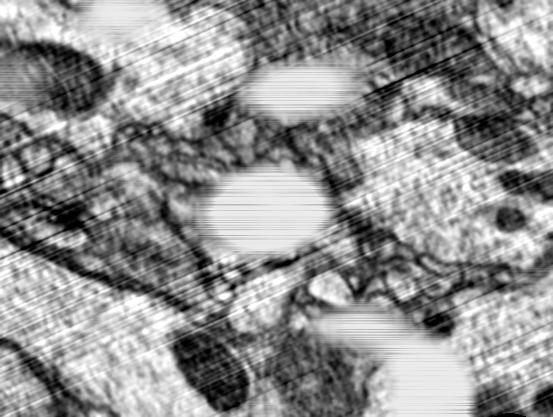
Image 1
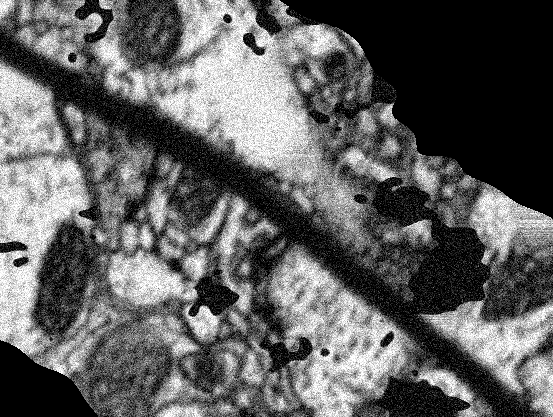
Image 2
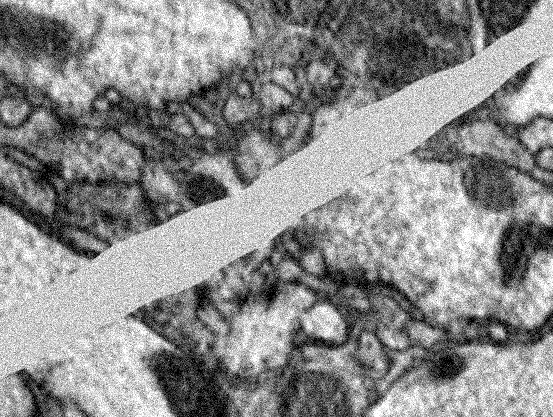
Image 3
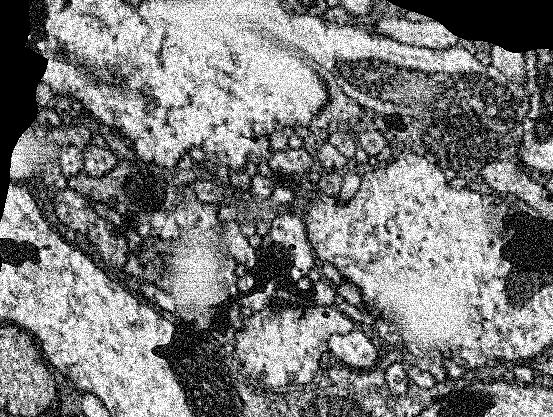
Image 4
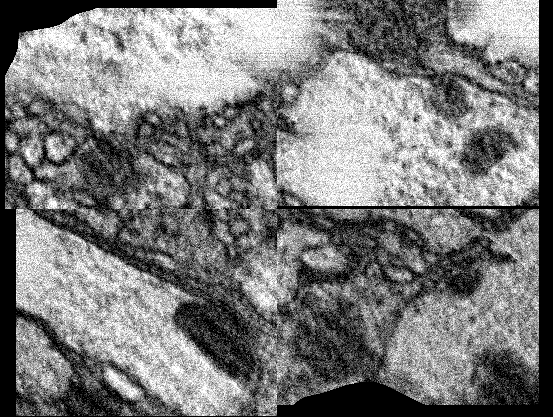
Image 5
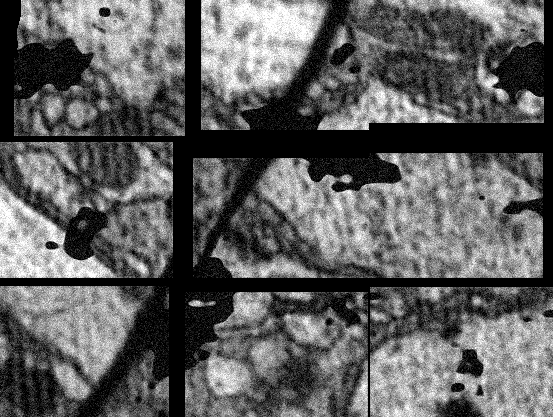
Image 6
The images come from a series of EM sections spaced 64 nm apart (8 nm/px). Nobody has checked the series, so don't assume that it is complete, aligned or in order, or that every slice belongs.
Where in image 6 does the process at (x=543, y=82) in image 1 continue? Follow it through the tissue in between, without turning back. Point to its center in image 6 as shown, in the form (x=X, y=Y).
(x=532, y=103)

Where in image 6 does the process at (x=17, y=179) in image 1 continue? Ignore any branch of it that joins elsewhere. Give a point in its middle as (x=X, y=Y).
(x=52, y=106)

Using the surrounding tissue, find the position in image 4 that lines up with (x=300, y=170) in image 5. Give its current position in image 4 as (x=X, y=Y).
(x=346, y=246)

